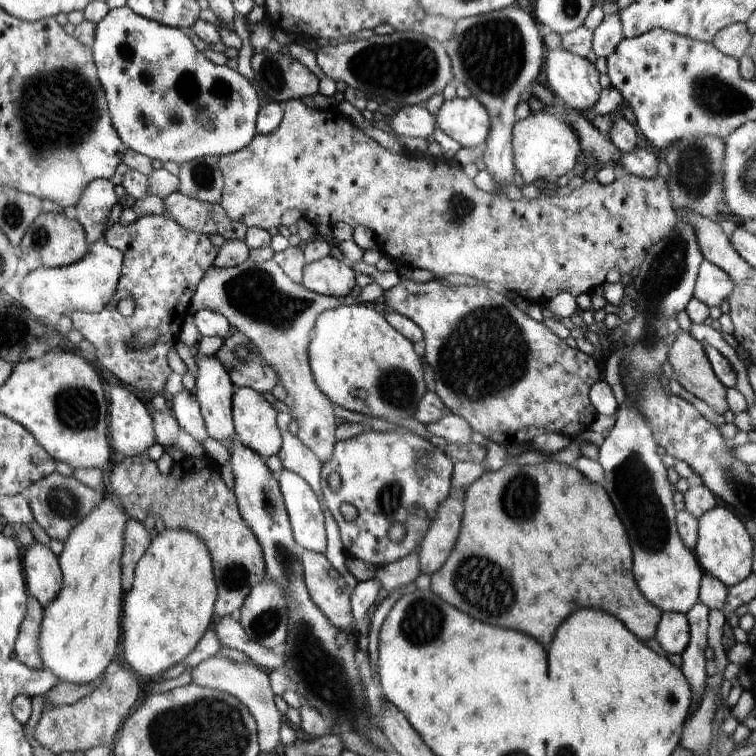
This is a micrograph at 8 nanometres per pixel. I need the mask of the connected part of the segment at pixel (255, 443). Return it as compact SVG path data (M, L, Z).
M250 387L237 388L231 401L233 423L240 442L264 459L278 454L283 438L273 405Z

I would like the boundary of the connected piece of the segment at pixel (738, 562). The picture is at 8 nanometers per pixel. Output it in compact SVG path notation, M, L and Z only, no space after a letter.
M716 506L698 519L697 543L693 553L704 572L717 578L727 587L746 580L753 573L754 540L747 533L746 524L722 506Z

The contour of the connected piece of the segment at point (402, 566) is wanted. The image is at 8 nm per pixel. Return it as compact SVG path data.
M418 546L402 560L396 560L392 564L377 568L375 577L382 587L390 593L406 587L420 574L420 547Z

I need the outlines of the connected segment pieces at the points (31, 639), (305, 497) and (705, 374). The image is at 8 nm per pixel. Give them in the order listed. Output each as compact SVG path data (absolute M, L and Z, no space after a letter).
M28 596L27 609L15 640L15 653L16 660L30 670L44 669L39 651L39 630L42 619L42 606L34 597Z
M283 468L274 476L279 482L293 537L299 548L325 556L326 529L319 498L299 474Z
M681 328L678 330L676 340L669 348L667 359L675 377L682 382L684 390L691 392L695 398L706 402L716 414L724 416L725 412L730 410L726 401L727 388L714 374L701 342L698 342L688 331L683 331Z

